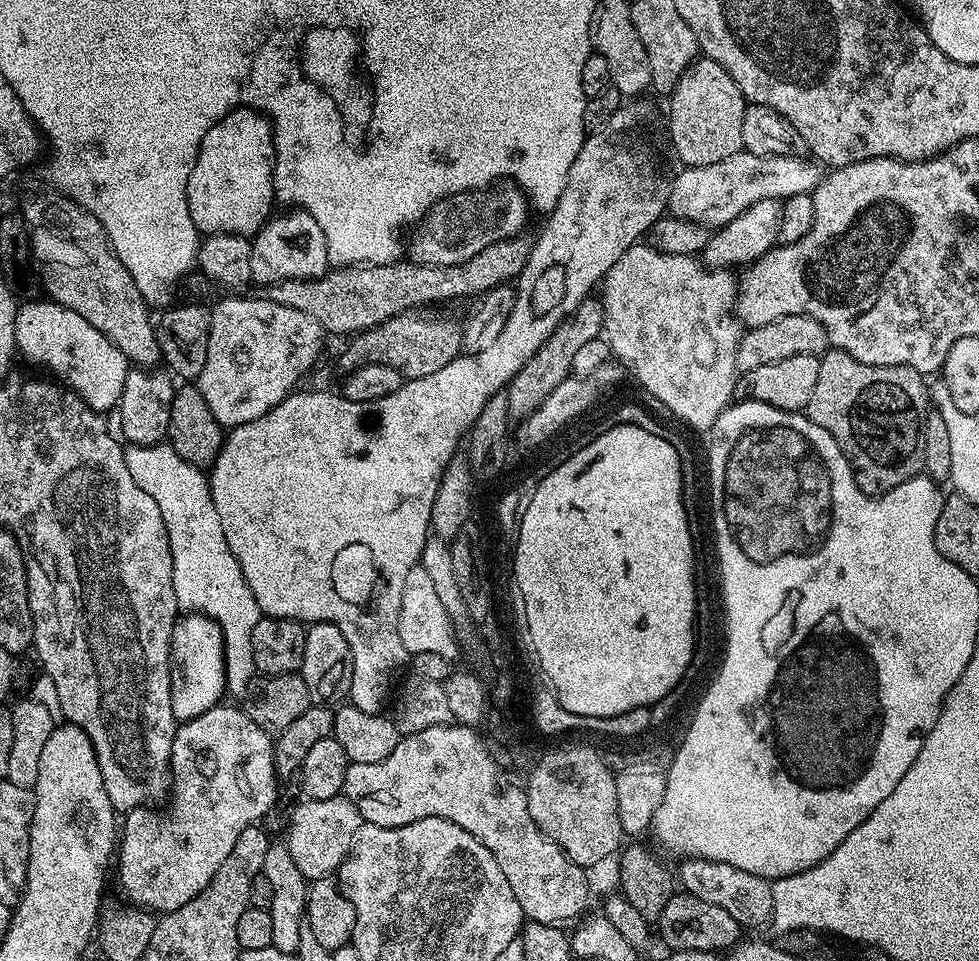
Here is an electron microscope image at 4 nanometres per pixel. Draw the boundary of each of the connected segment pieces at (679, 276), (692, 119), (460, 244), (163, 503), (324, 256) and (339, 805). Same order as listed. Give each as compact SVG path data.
M648 242L631 244L602 281L602 332L612 347L612 356L628 366L658 403L665 404L682 423L704 433L733 403L732 391L738 388L736 354L742 325L734 315L737 283L737 277L727 268L711 269L695 255L664 253Z
M707 58L693 60L669 100L672 101L668 104L668 132L681 165L710 166L742 151L742 114L746 101L734 78L718 62Z
M492 186L487 190L454 192L444 200L437 200L425 211L422 219L415 225L416 233L408 244L407 255L414 264L426 266L454 266L482 254L486 246L509 240L525 231L530 201L519 187L500 188Z
M128 444L124 448L126 470L134 477L134 482L154 498L158 510L162 510L162 522L166 522L166 534L170 542L172 555L172 573L174 574L174 594L176 603L181 609L191 610L196 614L209 616L224 635L224 661L226 662L227 691L243 697L248 691L248 683L257 675L254 666L254 650L250 647L250 634L254 626L258 626L261 610L246 578L242 574L242 566L234 558L230 546L226 542L226 534L222 534L222 522L218 518L218 510L214 510L214 498L209 477L201 469L195 468L182 454L173 450L171 444Z
M293 207L284 213L273 215L251 237L250 274L252 284L271 286L287 280L313 280L324 276L330 270L326 234L322 234L322 226L314 222L314 218L304 209Z
M341 794L321 800L301 799L301 804L292 812L288 820L286 843L294 866L302 870L305 880L311 882L323 876L339 873L342 862L354 842L362 823L354 802Z

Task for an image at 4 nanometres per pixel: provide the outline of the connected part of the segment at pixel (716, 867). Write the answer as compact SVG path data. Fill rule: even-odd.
M684 858L679 864L678 884L683 891L694 898L702 898L702 902L722 906L722 910L727 910L745 929L769 923L772 914L772 884L769 881L758 874L750 874L750 870L738 870L738 866L730 866L726 862Z

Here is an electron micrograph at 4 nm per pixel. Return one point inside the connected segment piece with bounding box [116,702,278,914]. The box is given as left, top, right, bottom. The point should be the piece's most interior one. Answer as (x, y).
(223, 780)

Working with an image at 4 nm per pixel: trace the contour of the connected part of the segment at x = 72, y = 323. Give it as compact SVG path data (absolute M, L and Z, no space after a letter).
M51 298L43 299L21 303L17 307L12 322L15 351L19 355L21 352L30 363L49 368L59 383L77 392L96 412L108 414L111 408L113 411L119 405L124 393L130 371L129 360L110 338L106 338L106 334L102 334L102 330L94 330L82 314L74 314L74 310Z

